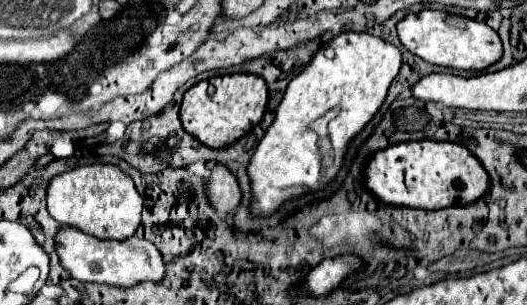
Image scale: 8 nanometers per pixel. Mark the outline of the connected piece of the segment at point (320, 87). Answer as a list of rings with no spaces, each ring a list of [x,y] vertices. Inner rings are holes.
[[[344,31],[328,41],[328,47],[334,49],[334,59],[328,59],[322,47],[310,59],[308,67],[304,67],[304,71],[300,71],[288,83],[286,93],[276,109],[276,119],[258,143],[258,149],[248,165],[254,197],[252,211],[256,215],[270,215],[284,201],[308,191],[318,191],[322,185],[336,177],[350,139],[358,135],[380,109],[388,87],[402,65],[400,49],[370,33]],[[330,109],[340,109],[338,117],[328,125],[334,147],[334,167],[322,169],[320,151],[316,147],[318,135],[310,129],[310,123],[320,119]]]

